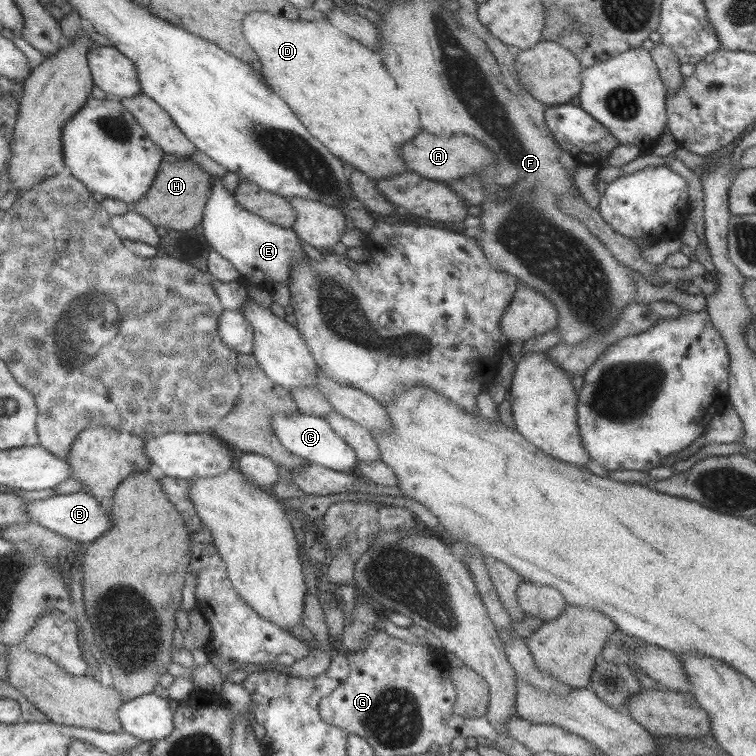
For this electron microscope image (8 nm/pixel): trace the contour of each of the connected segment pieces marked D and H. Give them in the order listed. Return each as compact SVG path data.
M251 11L243 17L241 30L245 42L257 52L261 63L260 73L266 85L281 100L285 100L285 104L293 110L306 131L333 156L373 180L395 176L406 170L404 162L397 158L397 148L417 134L417 112L415 108L403 108L403 104L397 102L395 80L385 76L385 68L381 68L381 64L373 60L370 48L360 46L355 39L337 30L321 17L313 20L289 20L270 12Z
M164 153L153 182L143 196L129 206L129 210L140 214L155 227L163 226L167 230L189 232L202 219L202 210L210 191L211 180L212 176L208 172L187 157Z

